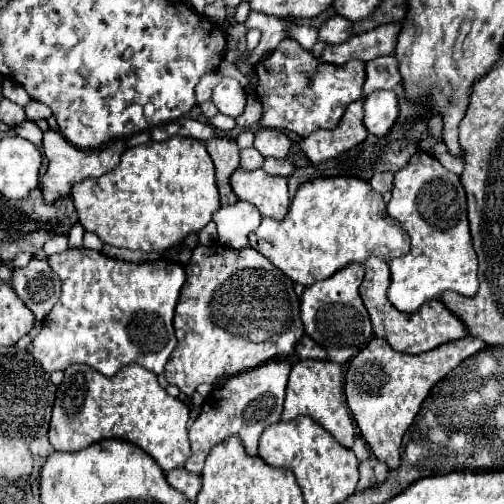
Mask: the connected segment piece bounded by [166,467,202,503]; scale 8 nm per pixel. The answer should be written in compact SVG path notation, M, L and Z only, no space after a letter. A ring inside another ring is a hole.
M184 467L168 471L168 473L166 473L166 481L168 481L176 491L180 491L182 495L186 495L186 499L192 501L192 503L196 501L196 495L198 495L198 491L202 489L202 477L196 475L196 473L186 471Z

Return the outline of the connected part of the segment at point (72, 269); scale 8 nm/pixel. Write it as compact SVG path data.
M84 247L56 253L48 257L48 263L62 281L62 295L60 301L48 313L48 317L42 321L42 329L32 341L32 355L44 371L62 371L74 363L86 363L106 377L116 375L122 367L132 363L142 365L156 375L164 371L164 365L176 347L172 317L180 297L180 287L186 281L186 271L180 263L170 259L158 259L152 263L136 265L106 257L100 251Z

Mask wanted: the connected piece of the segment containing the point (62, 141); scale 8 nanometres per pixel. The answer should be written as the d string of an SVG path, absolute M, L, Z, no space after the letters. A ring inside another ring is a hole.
M46 131L44 133L44 143L42 143L42 149L44 149L44 157L48 159L48 171L46 175L40 179L40 189L44 193L44 201L52 203L56 201L58 197L64 197L68 195L70 187L80 183L84 177L100 177L112 169L116 169L120 165L120 157L122 153L126 151L126 139L124 139L124 145L122 141L110 141L108 145L104 147L94 147L94 149L78 149L74 147L66 137L62 137L58 131Z

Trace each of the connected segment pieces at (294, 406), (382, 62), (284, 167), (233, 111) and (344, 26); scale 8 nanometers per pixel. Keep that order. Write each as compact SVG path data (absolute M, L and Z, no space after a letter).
M298 361L288 377L288 387L286 387L286 401L284 401L284 411L282 419L290 421L300 415L308 415L314 421L318 421L326 431L336 435L336 439L352 447L354 437L356 437L356 425L354 419L348 411L346 399L344 399L344 383L342 383L342 367L330 361Z
M394 55L378 57L366 63L366 83L364 95L370 95L378 89L394 89L402 81L398 71L398 61Z
M266 157L262 169L270 175L282 175L282 177L288 177L294 171L294 167L286 159L274 159L274 157Z
M224 77L212 91L212 103L220 109L220 113L236 119L246 105L246 95L236 79Z
M336 15L336 17L328 19L328 21L320 27L318 39L326 41L326 43L342 43L342 41L346 41L350 35L354 35L354 33L352 33L352 23L350 23L346 17Z

